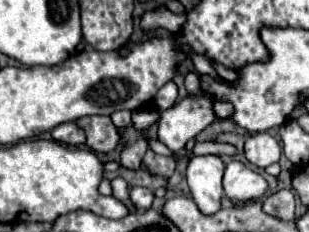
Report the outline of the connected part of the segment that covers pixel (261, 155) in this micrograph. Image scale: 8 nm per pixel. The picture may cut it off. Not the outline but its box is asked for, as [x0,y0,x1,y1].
[245,131,281,167]

